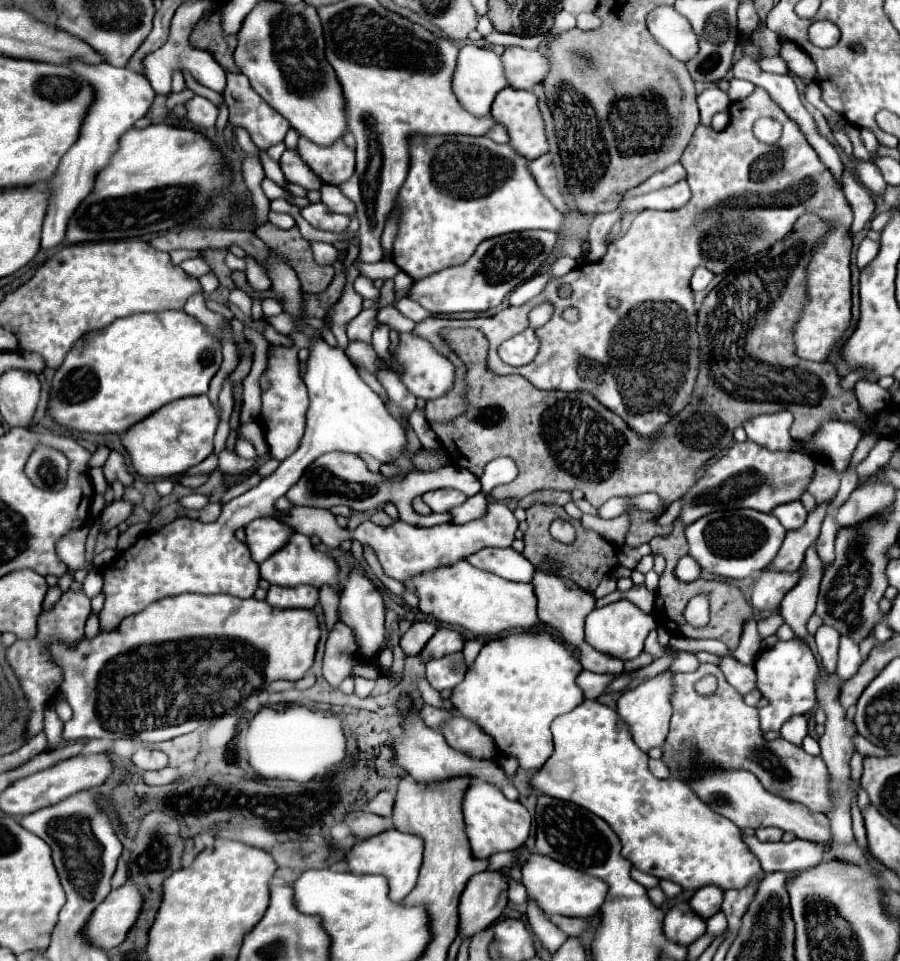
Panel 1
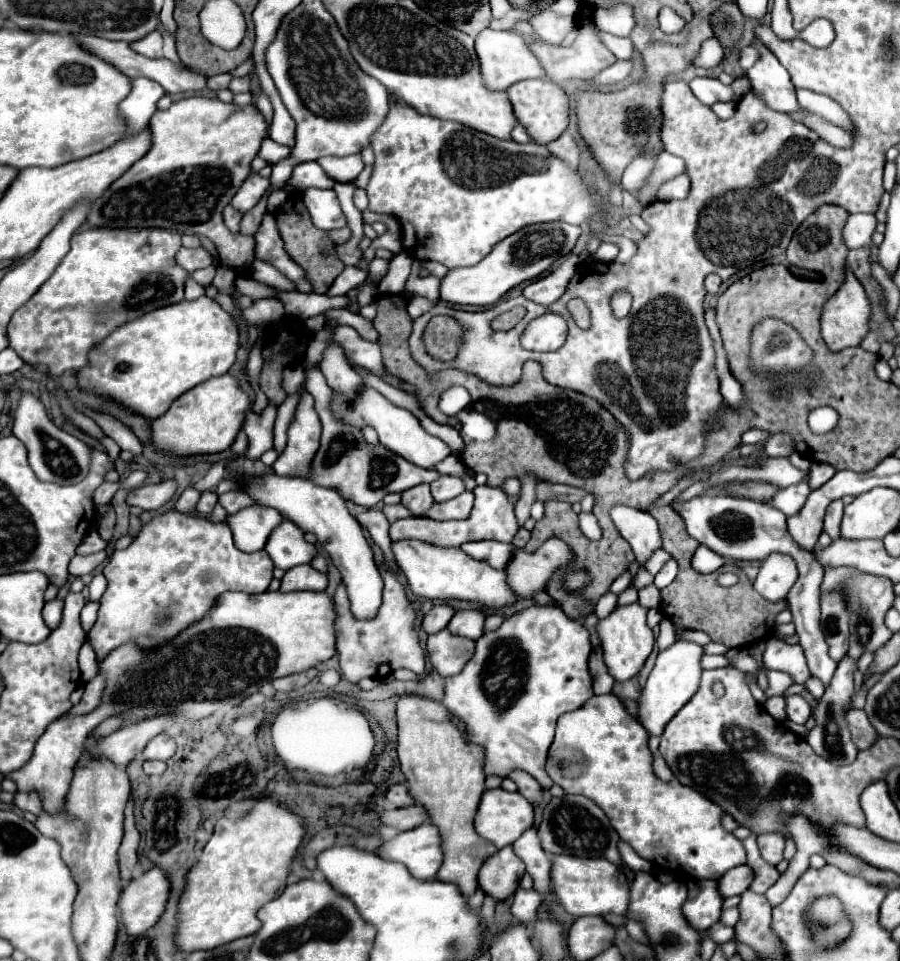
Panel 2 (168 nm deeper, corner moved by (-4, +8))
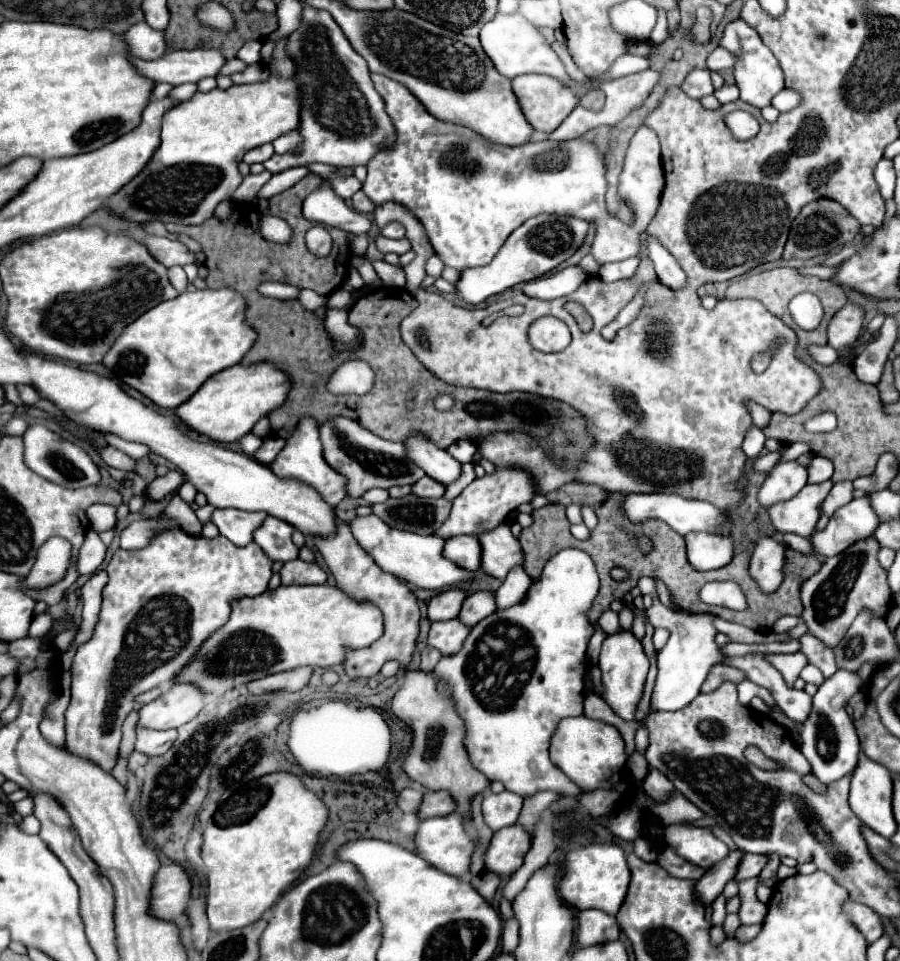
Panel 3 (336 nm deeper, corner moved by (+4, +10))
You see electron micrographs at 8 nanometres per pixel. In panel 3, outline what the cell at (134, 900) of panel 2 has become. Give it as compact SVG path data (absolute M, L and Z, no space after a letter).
M177 863L163 865L155 875L155 887L151 891L151 913L165 921L179 921L179 917L185 913L187 903L191 895L191 879L185 873L185 869Z

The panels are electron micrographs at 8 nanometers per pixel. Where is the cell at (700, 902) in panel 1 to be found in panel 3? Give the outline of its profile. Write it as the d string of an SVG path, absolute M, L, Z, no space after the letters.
M745 853L741 863L739 863L739 869L737 869L737 881L741 879L749 879L749 877L757 877L761 873L761 869L767 865L767 859L765 855L751 855L751 853Z

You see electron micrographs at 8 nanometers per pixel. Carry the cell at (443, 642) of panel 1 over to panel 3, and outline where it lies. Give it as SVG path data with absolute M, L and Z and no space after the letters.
M477 591L477 593L469 595L463 603L459 619L467 627L473 627L475 623L479 623L483 617L491 615L497 609L497 605L493 607L493 601L495 601L495 593L491 593L491 591Z

